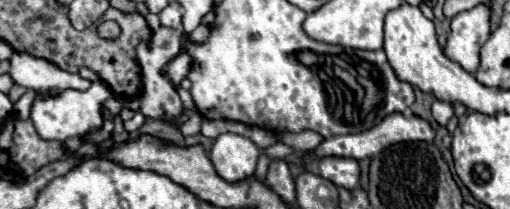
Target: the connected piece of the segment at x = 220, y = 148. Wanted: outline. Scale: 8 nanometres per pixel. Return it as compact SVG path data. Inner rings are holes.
M222 133L210 149L210 161L226 181L242 181L254 175L260 149L244 135Z

